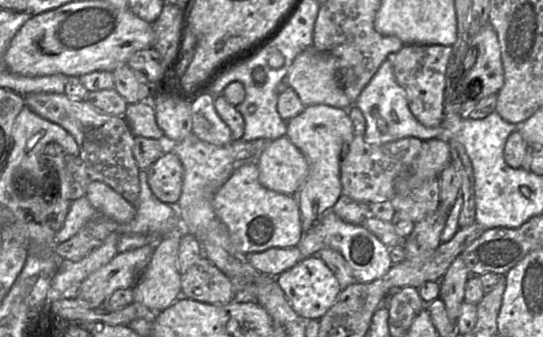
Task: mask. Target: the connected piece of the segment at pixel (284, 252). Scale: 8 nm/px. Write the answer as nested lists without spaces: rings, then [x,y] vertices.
[[[295,247],[270,248],[263,252],[246,254],[248,262],[259,272],[277,277],[282,272],[292,268],[304,257]]]

